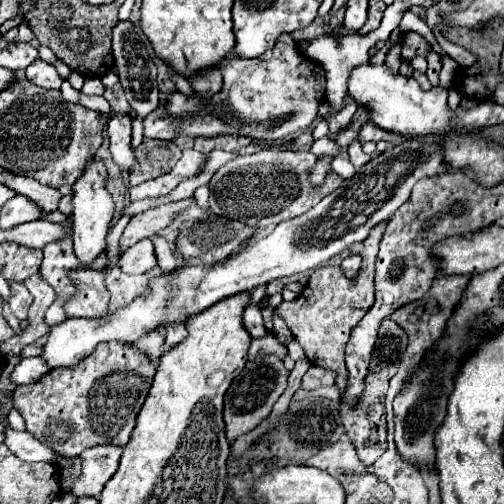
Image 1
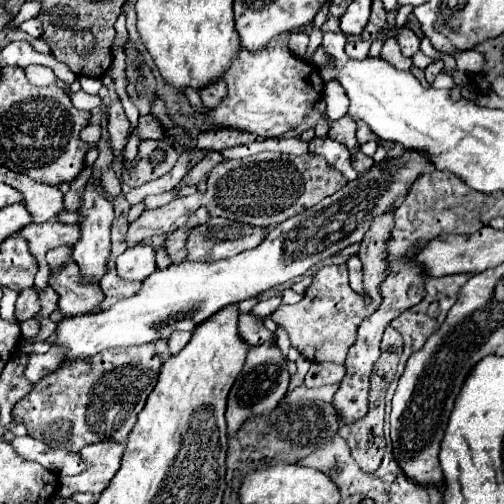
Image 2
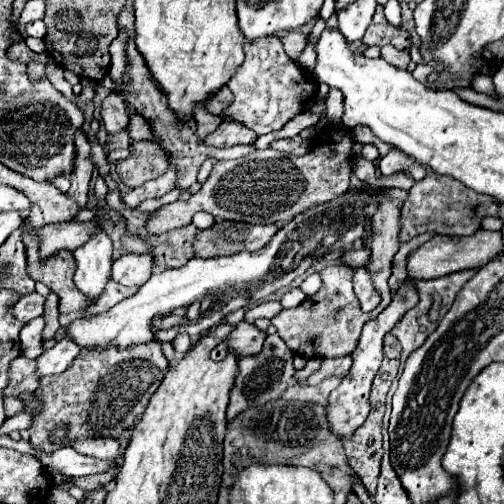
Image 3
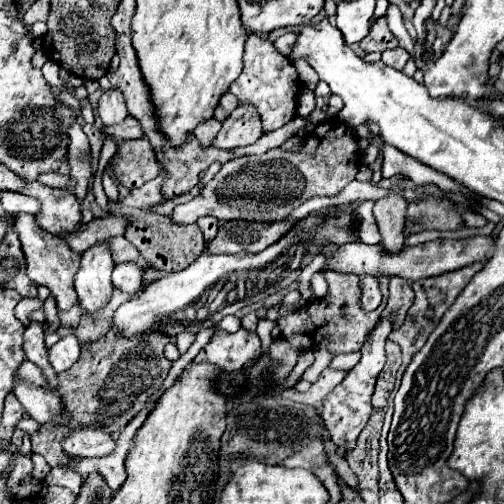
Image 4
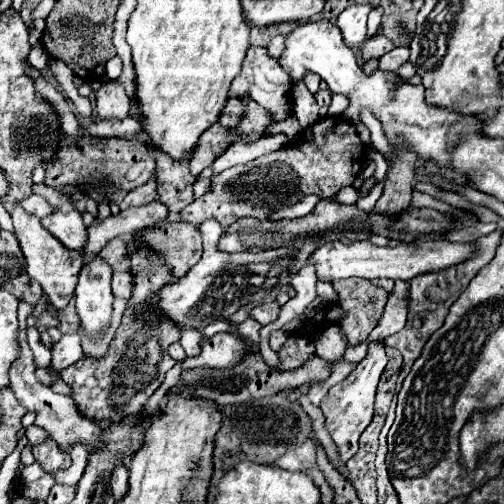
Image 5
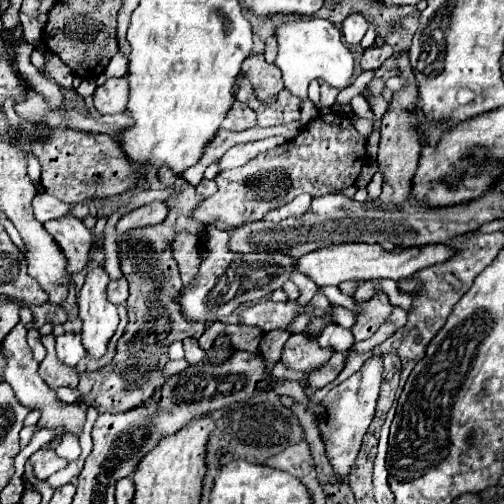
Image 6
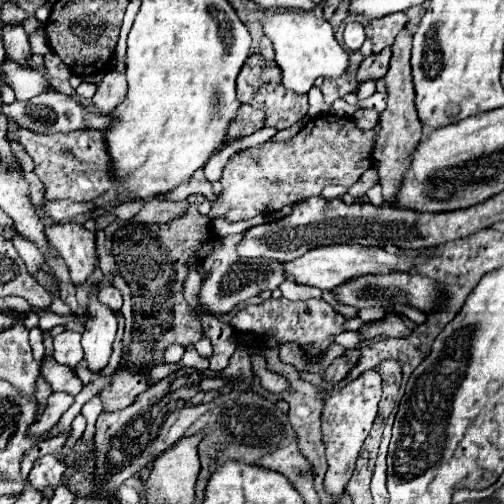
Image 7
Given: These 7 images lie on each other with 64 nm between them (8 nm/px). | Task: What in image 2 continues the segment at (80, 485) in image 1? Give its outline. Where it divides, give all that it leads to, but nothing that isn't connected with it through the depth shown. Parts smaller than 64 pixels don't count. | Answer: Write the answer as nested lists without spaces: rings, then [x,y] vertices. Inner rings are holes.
[[[98,442],[84,446],[80,450],[80,456],[88,464],[88,468],[78,476],[60,476],[58,494],[64,498],[74,496],[76,492],[90,492],[98,496],[118,472],[122,452],[124,446],[116,442]]]

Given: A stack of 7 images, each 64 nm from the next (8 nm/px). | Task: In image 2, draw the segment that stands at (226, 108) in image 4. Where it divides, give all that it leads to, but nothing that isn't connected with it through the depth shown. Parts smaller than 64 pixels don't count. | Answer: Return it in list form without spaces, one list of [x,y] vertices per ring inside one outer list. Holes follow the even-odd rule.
[[[216,80],[216,82],[200,88],[198,94],[200,94],[200,98],[202,98],[206,108],[214,108],[226,96],[226,82],[224,80]]]

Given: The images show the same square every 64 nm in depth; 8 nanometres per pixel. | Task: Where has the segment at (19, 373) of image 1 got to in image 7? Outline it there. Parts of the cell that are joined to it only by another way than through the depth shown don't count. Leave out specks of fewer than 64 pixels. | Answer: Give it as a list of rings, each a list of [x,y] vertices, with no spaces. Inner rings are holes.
[[[64,330],[62,334],[58,334],[54,338],[54,358],[60,364],[74,368],[84,358],[82,346],[80,346],[80,334],[70,330]]]

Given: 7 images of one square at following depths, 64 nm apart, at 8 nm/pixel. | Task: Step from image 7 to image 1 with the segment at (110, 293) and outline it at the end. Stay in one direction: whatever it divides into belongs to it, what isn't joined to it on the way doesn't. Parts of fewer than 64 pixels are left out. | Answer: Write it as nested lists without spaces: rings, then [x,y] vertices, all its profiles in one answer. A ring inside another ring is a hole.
[[[148,238],[136,242],[132,248],[128,248],[120,256],[120,268],[128,274],[140,274],[146,270],[156,268],[156,256],[154,256],[154,246]]]

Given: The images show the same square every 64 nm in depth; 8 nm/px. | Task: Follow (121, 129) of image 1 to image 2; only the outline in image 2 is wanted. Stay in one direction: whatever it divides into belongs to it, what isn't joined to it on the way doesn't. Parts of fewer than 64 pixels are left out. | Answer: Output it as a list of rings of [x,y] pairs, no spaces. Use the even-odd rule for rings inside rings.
[[[114,102],[108,108],[108,134],[110,134],[110,140],[112,140],[112,152],[114,152],[114,156],[120,162],[126,162],[122,152],[124,152],[126,142],[128,142],[130,122],[128,122],[128,118],[126,118],[124,108],[122,108],[120,102]]]

